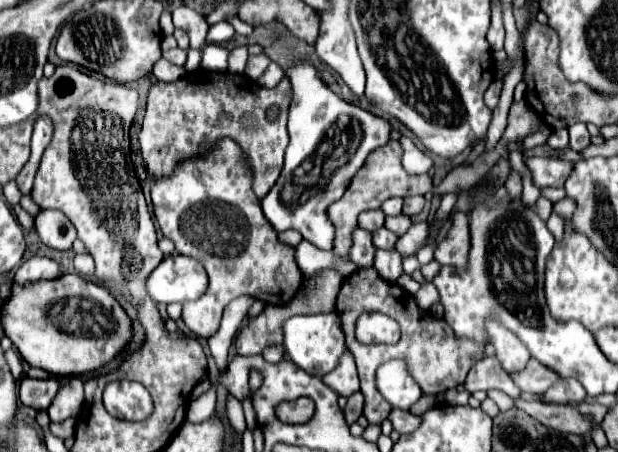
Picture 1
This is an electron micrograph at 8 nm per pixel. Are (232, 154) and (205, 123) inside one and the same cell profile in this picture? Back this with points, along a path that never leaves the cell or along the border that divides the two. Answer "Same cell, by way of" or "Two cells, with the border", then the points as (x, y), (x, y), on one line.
Two cells, with the border (173, 169), (175, 164), (181, 160), (210, 153), (218, 139), (230, 138), (239, 143), (243, 152), (249, 157), (253, 173), (253, 190), (260, 199)

